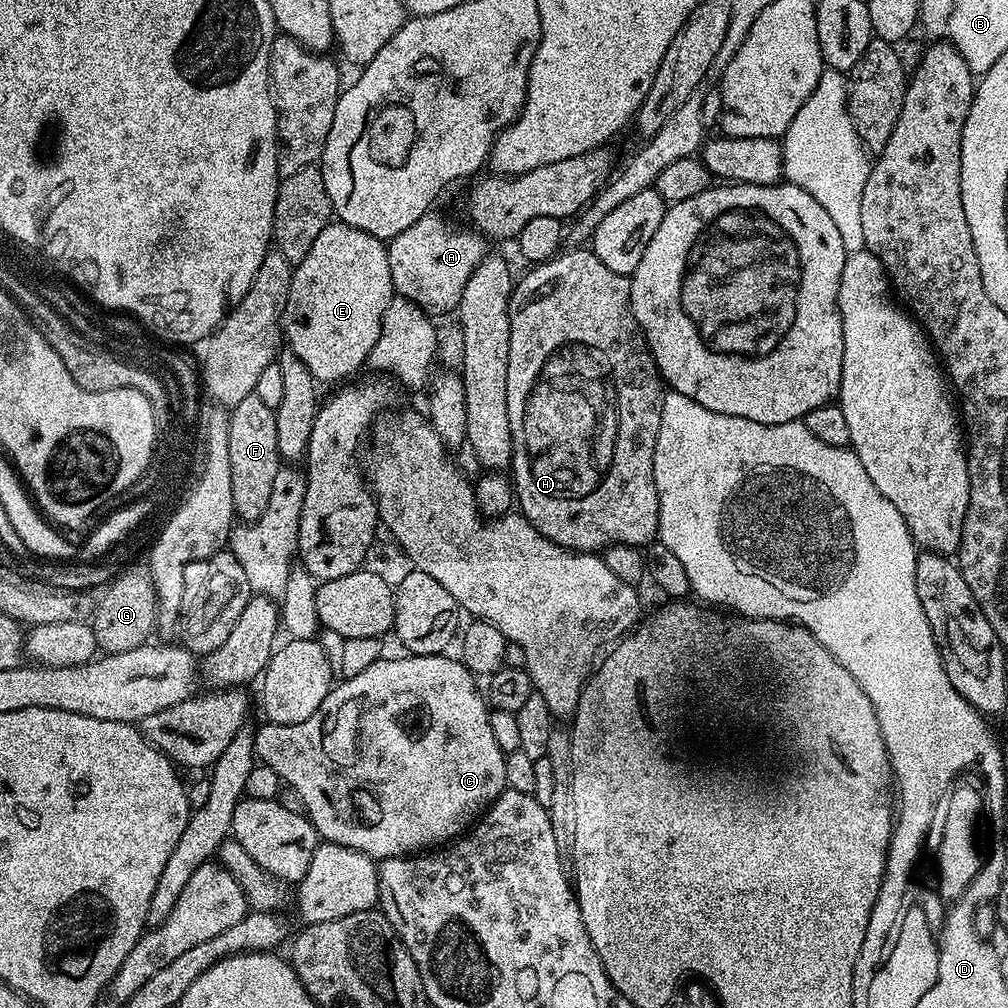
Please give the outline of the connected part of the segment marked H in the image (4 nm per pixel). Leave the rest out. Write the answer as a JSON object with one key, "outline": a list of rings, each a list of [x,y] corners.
{"outline":[[[576,246],[568,251],[572,252],[567,252],[567,250],[561,251],[545,264],[529,267],[527,269],[529,272],[521,280],[519,277],[515,281],[512,296],[508,300],[508,313],[510,314],[510,358],[506,366],[506,410],[510,410],[510,430],[512,431],[510,479],[514,485],[514,500],[518,505],[519,511],[543,536],[550,538],[550,542],[561,544],[564,548],[569,548],[572,552],[591,552],[596,554],[605,548],[609,548],[612,544],[647,546],[657,539],[660,530],[660,503],[658,502],[658,490],[654,482],[654,450],[656,449],[656,439],[658,438],[660,423],[662,422],[662,402],[664,401],[666,388],[661,381],[660,371],[656,369],[652,353],[648,350],[648,344],[644,341],[644,335],[640,333],[640,327],[632,313],[632,307],[630,306],[631,279],[622,274],[614,274],[614,270],[609,270],[587,247]]]}

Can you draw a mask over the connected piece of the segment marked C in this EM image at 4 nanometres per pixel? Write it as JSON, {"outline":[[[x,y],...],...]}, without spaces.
{"outline":[[[399,654],[393,660],[381,658],[374,666],[366,666],[362,674],[341,679],[333,687],[326,698],[306,718],[306,722],[297,724],[261,723],[261,728],[255,729],[256,758],[261,765],[270,767],[280,776],[287,787],[295,790],[301,798],[303,813],[314,826],[317,837],[321,841],[338,846],[353,848],[364,852],[377,861],[388,860],[392,856],[411,856],[447,845],[461,834],[469,831],[472,825],[484,815],[489,804],[494,803],[506,787],[505,752],[498,746],[494,733],[490,731],[490,708],[478,687],[477,677],[455,655],[441,654],[438,656],[414,656]]]}

